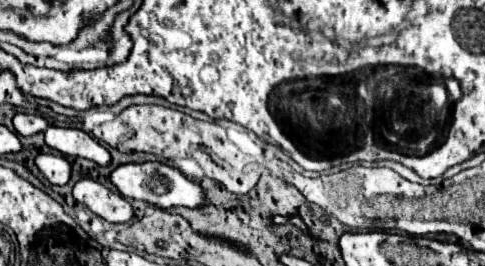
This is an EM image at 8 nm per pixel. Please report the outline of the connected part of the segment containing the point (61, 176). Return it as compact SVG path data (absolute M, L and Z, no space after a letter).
M39 154L35 158L37 168L43 172L43 176L57 186L63 186L71 178L71 164L65 156L55 156L55 154Z

